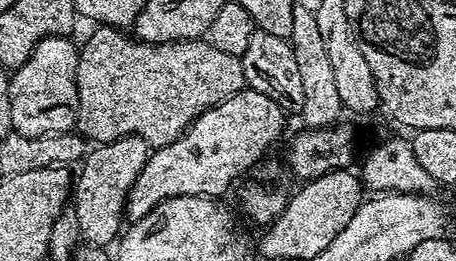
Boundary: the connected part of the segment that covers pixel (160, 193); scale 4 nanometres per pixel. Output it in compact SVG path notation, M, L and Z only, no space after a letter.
M248 86L242 88L239 94L219 102L211 110L199 114L195 122L175 142L162 148L152 149L149 161L139 170L139 178L135 178L135 186L131 186L129 197L125 203L125 215L130 221L141 220L159 202L176 196L211 196L224 197L224 192L240 178L244 172L249 172L265 156L265 151L276 142L285 128L286 113L267 94L256 92Z

